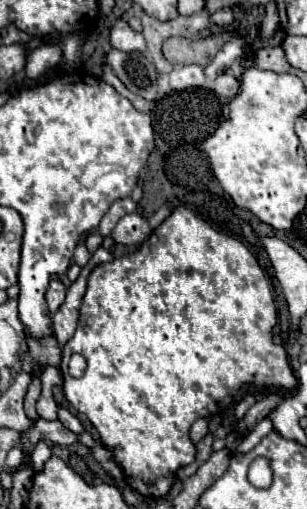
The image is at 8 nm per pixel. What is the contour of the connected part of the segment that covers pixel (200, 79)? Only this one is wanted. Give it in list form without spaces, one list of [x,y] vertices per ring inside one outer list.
[[[178,65],[170,73],[170,87],[174,91],[184,91],[190,87],[202,87],[204,83],[206,83],[206,77],[204,77],[200,65]]]

